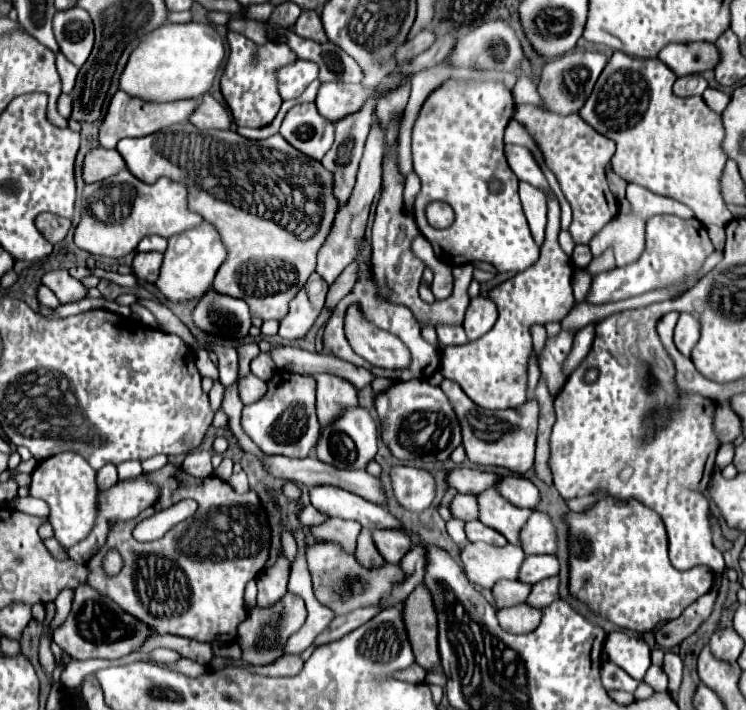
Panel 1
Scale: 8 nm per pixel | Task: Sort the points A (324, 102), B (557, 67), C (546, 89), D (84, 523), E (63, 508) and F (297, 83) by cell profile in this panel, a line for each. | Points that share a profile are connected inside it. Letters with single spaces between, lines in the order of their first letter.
A
B C
D E
F

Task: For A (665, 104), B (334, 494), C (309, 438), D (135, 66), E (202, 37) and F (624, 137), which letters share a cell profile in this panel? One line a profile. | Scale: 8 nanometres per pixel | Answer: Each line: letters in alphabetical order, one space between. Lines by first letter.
A F
B
C
D E

